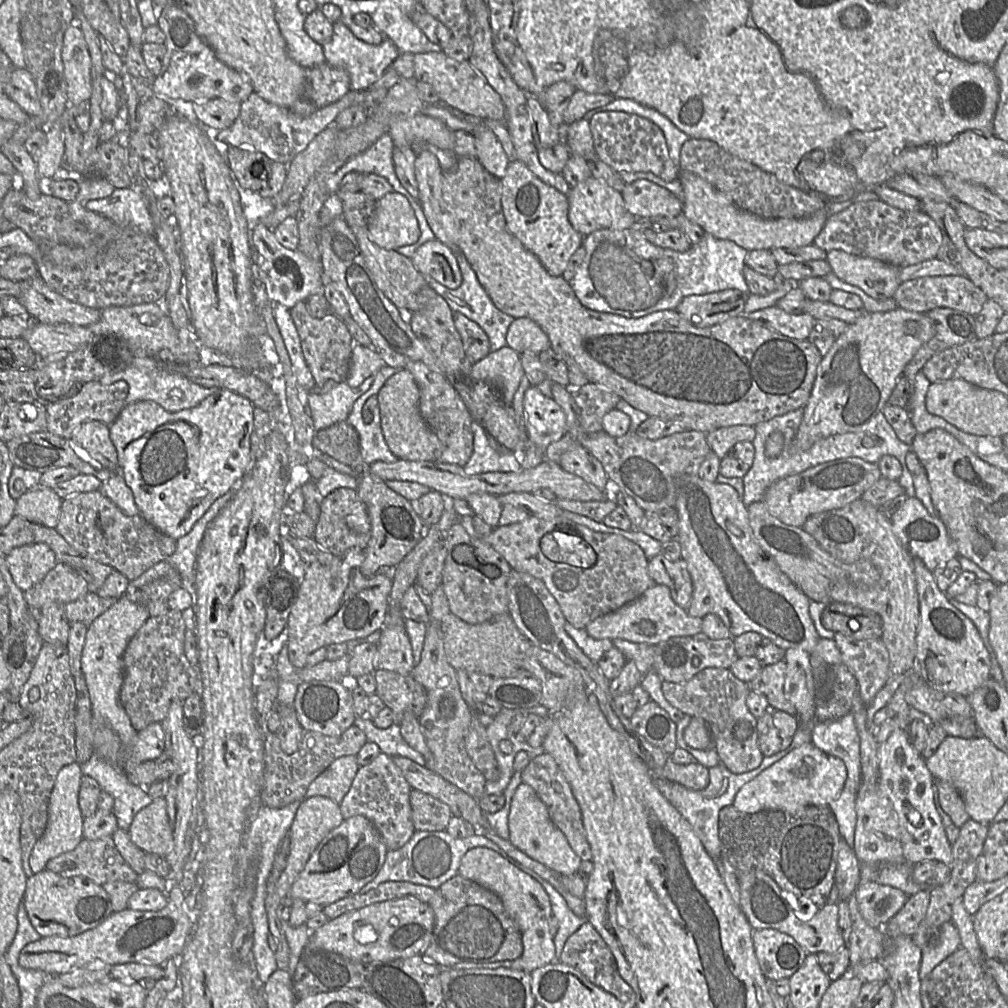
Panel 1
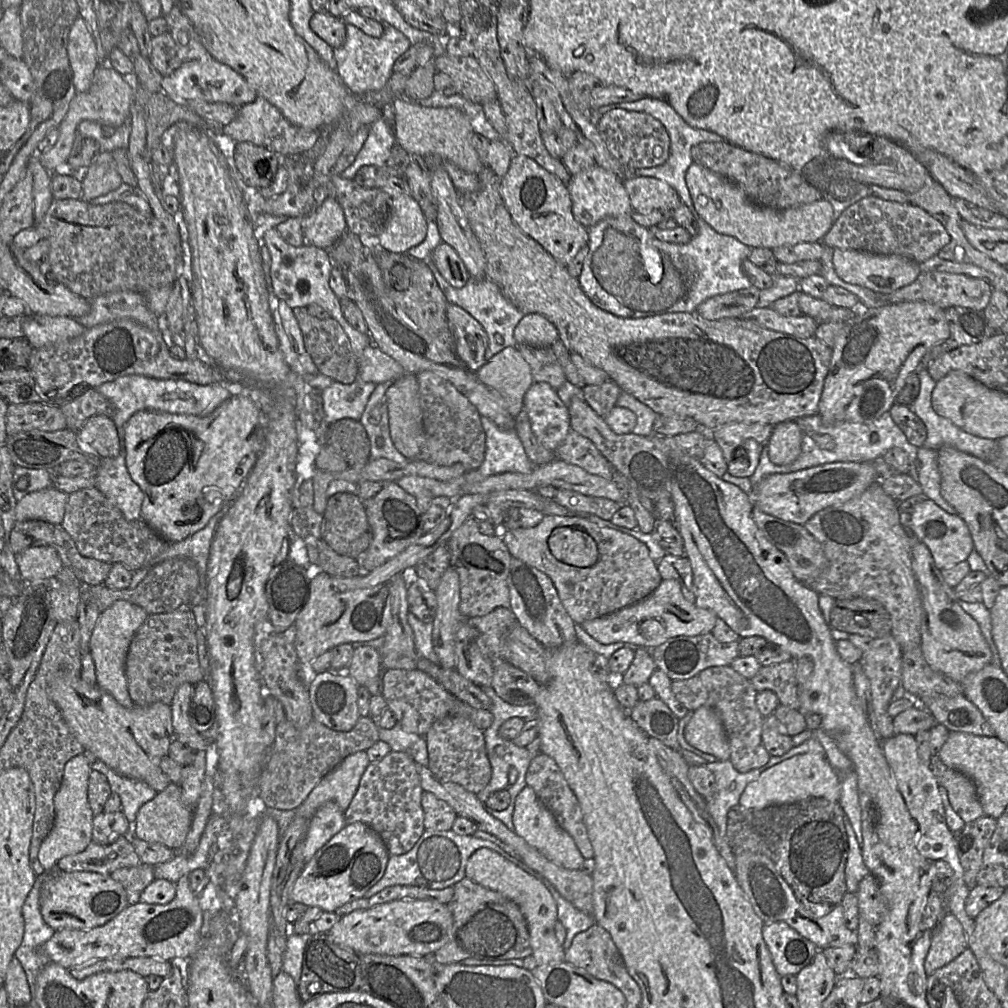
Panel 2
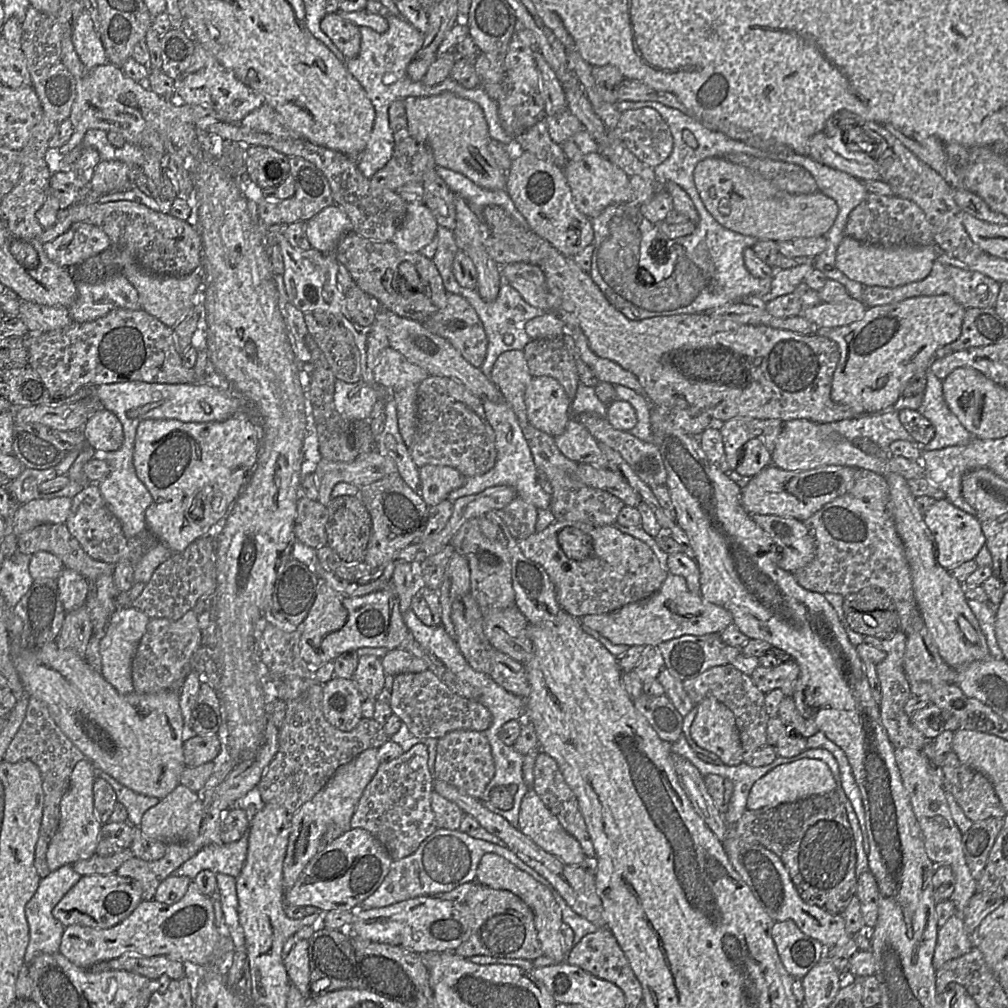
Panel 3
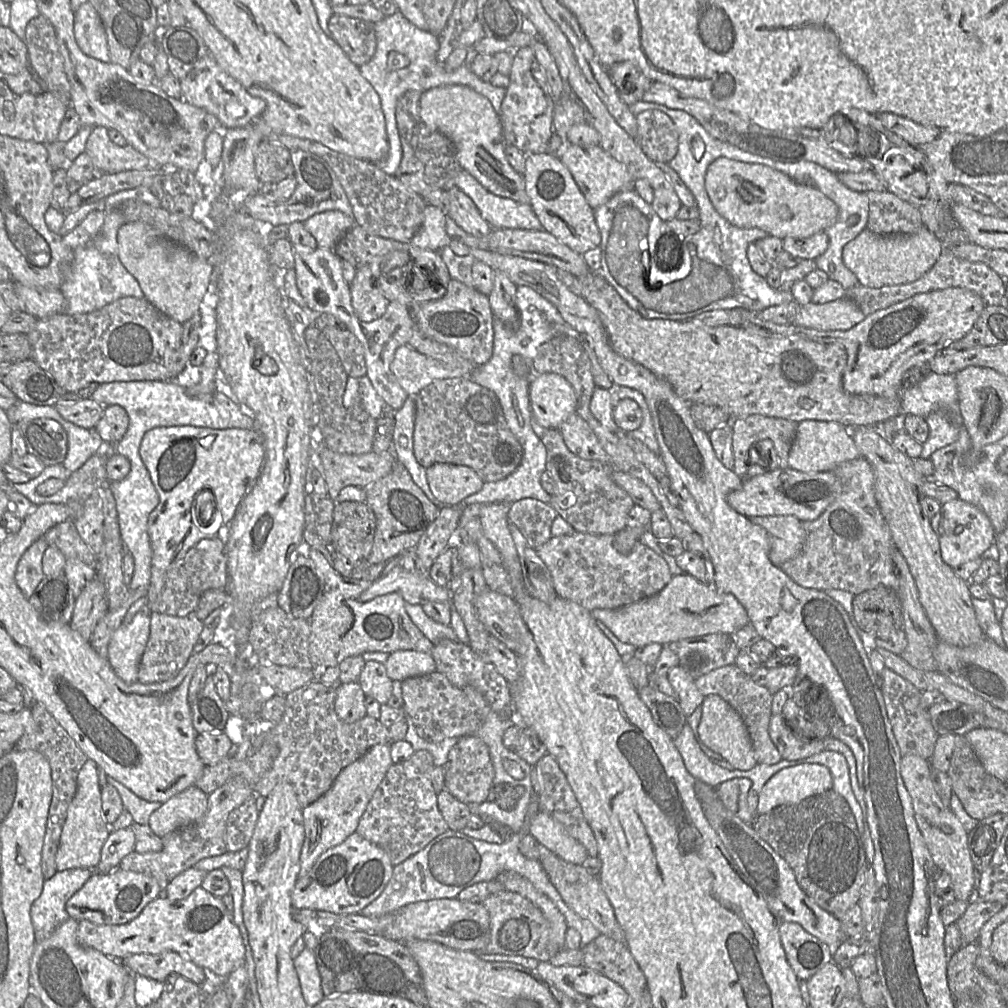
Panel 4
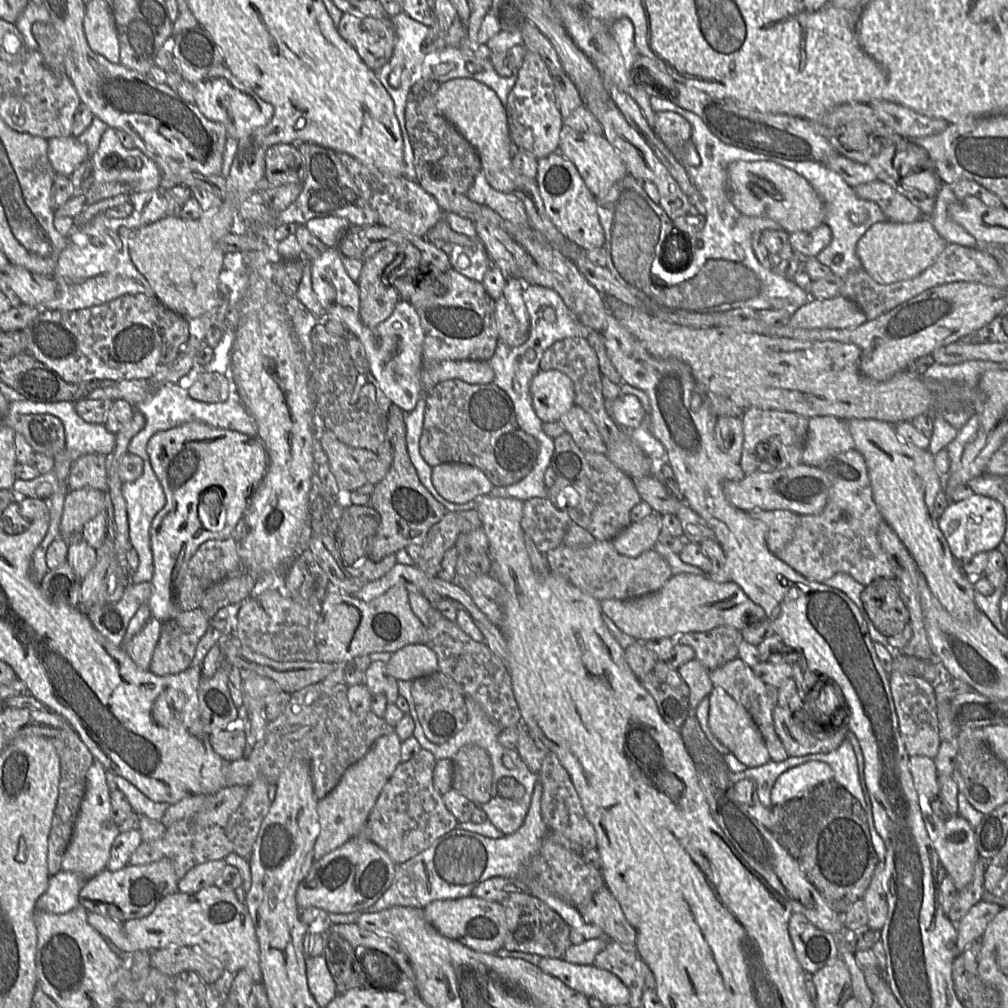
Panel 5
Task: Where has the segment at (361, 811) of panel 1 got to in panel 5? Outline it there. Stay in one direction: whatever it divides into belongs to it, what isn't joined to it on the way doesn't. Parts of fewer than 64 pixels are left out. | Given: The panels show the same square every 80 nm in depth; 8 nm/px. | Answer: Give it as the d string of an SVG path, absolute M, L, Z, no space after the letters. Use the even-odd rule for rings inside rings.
M421 749L419 753L417 753L413 758L411 758L408 761L401 762L397 768L395 769L394 773L390 777L390 779L387 781L387 783L384 785L383 789L381 790L377 801L372 808L367 822L366 822L366 833L365 834L358 834L358 835L364 835L367 837L370 841L372 841L374 844L379 846L381 849L385 850L387 854L390 856L390 858L394 861L395 864L402 864L411 858L415 857L416 855L420 854L424 850L426 850L435 840L437 840L439 837L445 835L446 833L450 832L451 830L458 828L458 821L455 818L455 816L447 809L445 806L442 795L437 791L433 784L433 772L436 765L436 758L434 755L428 751Z

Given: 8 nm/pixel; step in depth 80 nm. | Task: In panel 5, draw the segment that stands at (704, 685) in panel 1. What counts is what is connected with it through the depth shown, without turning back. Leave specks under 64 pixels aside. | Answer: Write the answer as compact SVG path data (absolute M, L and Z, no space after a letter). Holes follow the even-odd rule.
M737 657L734 660L726 662L725 664L711 670L709 672L709 677L713 687L723 688L751 715L753 721L762 734L769 752L770 761L781 762L787 759L789 756L775 731L773 722L773 711L777 705L778 688L763 683L754 675L751 667Z

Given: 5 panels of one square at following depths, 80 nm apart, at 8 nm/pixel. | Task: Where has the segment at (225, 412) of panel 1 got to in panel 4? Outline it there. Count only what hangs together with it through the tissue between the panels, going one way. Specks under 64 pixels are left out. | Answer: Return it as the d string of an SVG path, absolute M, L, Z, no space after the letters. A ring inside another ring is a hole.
M191 425L156 427L148 430L141 441L139 454L159 495L157 507L148 518L152 546L152 575L146 600L152 601L161 591L166 570L191 547L205 538L224 538L227 526L259 477L265 461L264 439L255 429L211 429Z

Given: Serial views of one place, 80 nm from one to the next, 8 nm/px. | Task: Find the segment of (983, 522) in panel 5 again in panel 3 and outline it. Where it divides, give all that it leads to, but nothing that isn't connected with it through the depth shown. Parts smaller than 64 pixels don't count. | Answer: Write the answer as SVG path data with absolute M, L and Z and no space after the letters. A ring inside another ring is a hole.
M947 499L936 500L924 513L924 521L930 529L937 548L938 563L946 569L975 559L985 546L985 536L977 517L954 506Z

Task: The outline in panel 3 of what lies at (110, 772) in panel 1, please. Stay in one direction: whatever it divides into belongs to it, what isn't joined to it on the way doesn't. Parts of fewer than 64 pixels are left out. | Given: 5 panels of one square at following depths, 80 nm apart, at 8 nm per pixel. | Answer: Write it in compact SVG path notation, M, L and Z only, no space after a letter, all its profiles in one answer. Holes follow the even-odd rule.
M99 770L101 777L108 781L108 783L114 789L117 799L127 809L128 821L133 826L138 827L141 823L143 814L151 807L158 804L160 799L156 797L146 796L137 793L130 788L124 786L111 775L103 770Z

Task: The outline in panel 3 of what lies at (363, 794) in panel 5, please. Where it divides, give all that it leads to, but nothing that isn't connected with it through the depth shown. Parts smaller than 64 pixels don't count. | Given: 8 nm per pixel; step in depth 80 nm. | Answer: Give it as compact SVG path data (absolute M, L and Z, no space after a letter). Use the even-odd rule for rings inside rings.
M370 748L340 766L325 786L292 815L287 852L283 863L285 893L295 885L309 861L319 850L327 846L324 845L325 842L330 844L352 829L351 818L356 811L359 800L381 764L377 752L376 748Z

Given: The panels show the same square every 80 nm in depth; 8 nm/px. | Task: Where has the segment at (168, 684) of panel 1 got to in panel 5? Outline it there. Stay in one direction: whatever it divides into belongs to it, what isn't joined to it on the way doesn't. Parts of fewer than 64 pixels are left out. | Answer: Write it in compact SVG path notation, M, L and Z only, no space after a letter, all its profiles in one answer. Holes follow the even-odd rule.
M200 608L180 611L162 622L149 671L158 676L178 674L191 666L196 646L210 627Z

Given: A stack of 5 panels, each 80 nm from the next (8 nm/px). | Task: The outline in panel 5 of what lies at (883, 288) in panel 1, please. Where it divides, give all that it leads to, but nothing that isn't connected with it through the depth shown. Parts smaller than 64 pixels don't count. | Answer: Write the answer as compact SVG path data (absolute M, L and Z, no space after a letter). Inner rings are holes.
M928 217L912 223L883 221L873 224L859 239L856 253L861 267L878 283L891 284L911 279L933 265L947 242L934 229Z

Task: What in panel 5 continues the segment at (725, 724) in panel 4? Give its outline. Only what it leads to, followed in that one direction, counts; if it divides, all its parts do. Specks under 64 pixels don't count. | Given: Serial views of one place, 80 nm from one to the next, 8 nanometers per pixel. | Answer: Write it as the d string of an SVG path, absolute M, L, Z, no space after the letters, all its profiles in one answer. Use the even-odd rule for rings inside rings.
M713 687L708 698L708 725L713 735L747 768L769 762L770 756L762 734L748 711L721 687Z

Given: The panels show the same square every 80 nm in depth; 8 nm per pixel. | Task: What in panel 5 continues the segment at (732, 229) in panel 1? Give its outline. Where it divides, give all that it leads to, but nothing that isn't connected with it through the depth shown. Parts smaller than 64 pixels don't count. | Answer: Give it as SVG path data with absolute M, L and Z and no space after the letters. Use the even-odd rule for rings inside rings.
M734 161L728 166L730 198L736 209L750 217L769 218L791 234L810 231L825 220L825 205L812 185L797 172L770 161Z

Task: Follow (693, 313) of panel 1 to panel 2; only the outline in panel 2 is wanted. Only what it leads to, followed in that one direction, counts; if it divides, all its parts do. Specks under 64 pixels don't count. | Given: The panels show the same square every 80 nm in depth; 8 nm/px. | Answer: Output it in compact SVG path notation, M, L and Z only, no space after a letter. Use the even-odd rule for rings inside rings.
M755 286L713 296L702 302L695 313L708 320L740 318L756 307L761 290Z

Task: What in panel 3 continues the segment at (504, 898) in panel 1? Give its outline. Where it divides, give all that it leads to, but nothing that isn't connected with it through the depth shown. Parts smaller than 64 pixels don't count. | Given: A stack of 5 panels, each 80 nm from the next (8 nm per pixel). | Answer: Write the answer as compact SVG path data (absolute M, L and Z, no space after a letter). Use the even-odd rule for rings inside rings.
M495 853L483 855L477 868L475 882L493 889L510 891L521 898L534 913L535 927L544 956L551 957L556 962L565 962L568 951L563 948L561 942L562 913L548 886L538 882L530 874Z

